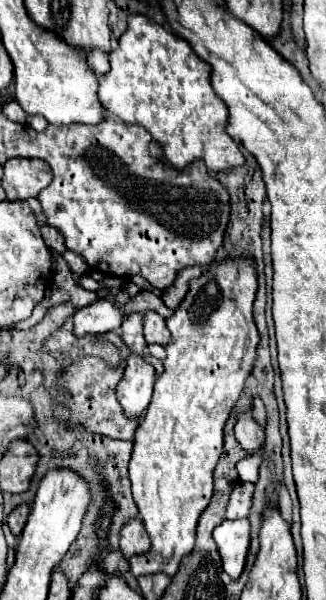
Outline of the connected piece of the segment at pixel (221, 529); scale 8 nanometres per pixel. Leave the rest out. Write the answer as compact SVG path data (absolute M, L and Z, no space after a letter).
M224 520L214 528L214 540L226 574L230 574L230 578L238 578L244 570L250 548L250 520Z

